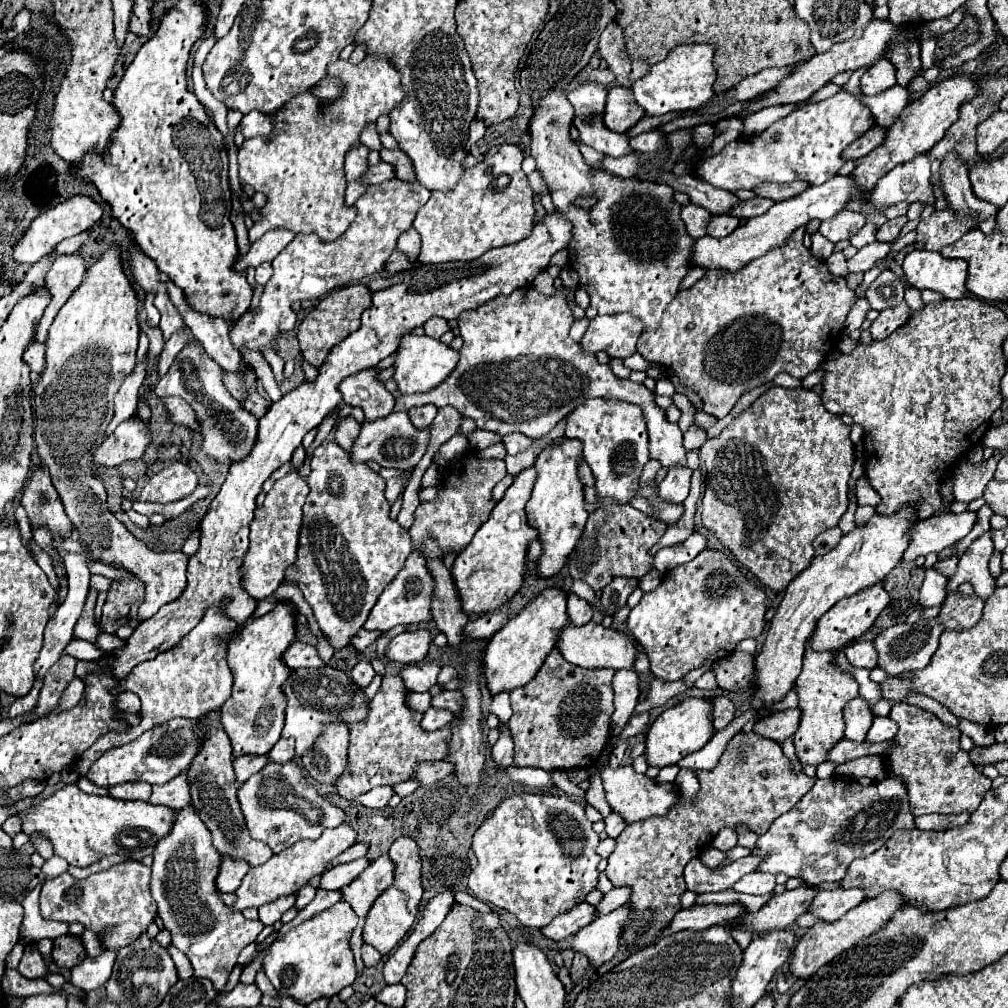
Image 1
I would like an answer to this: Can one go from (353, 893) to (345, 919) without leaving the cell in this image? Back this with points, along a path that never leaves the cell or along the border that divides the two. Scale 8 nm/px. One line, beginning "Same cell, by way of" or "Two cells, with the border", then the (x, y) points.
Two cells, with the border (342, 900), (350, 903), (358, 916), (358, 924), (352, 933), (350, 941), (358, 977)

